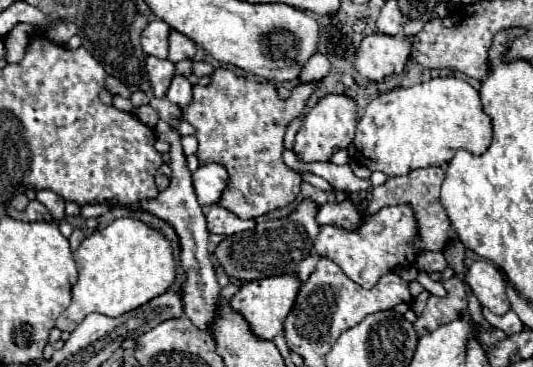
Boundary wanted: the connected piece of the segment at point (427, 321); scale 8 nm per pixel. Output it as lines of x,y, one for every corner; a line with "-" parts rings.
457,276
443,282
447,296
431,296
421,316
415,320
415,330
419,336
433,332
441,324
449,324
457,318
461,318
467,312
467,292
463,280

